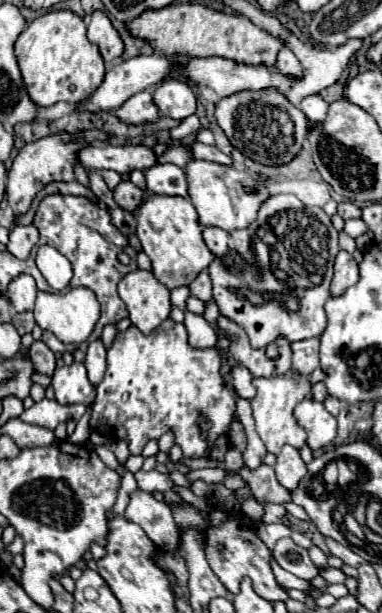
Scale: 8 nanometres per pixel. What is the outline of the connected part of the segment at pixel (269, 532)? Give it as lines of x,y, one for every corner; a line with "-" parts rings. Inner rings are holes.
261,523
257,527
257,535
267,543
269,549
275,545
275,541
279,541
281,537
291,535
291,533
293,533
293,529
289,525
285,525
285,523
277,523
277,525
265,525
265,523

